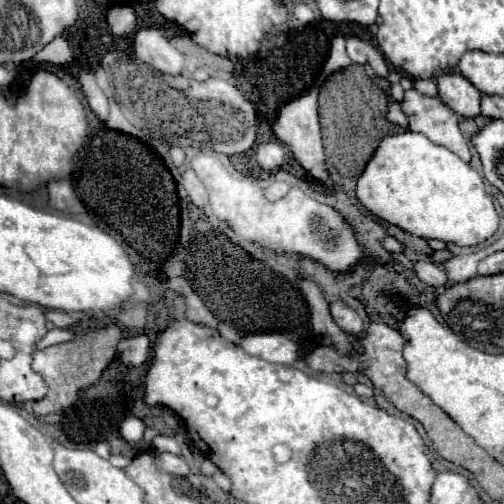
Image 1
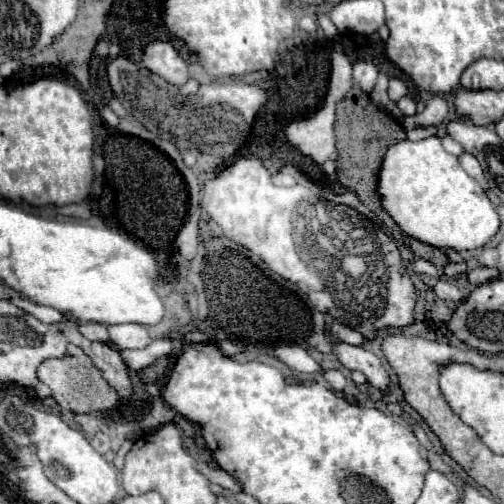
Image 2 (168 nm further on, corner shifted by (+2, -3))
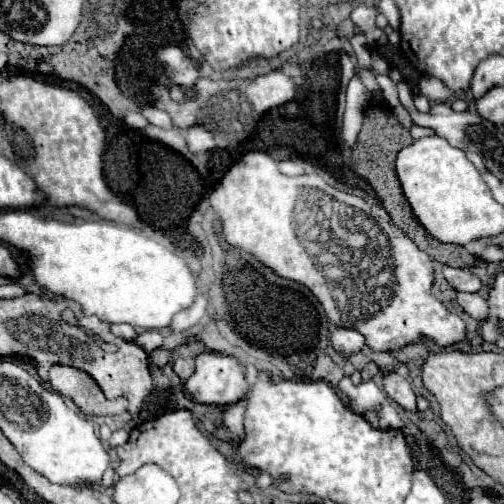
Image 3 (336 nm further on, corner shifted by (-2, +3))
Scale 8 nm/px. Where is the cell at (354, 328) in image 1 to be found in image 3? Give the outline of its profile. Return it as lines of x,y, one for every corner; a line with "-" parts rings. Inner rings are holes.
337,328
331,332
331,346
335,352
343,358
349,358
357,354
365,344
365,338
357,330
347,330
347,328

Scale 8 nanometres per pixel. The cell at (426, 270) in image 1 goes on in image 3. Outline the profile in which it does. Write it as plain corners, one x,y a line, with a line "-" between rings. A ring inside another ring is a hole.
485,290
477,292
477,294
465,294
465,292
457,292
457,302
461,304
461,308
475,320
483,322
489,314
489,306
487,306
487,294

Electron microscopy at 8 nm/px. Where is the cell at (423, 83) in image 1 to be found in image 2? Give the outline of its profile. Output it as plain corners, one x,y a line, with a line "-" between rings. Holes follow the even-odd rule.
431,96
427,100
427,108
421,112
421,114
415,114
411,118
411,122
405,122
405,130
407,128
415,128
415,126
441,126
447,118
447,112
449,112
449,106
447,106
447,100
443,96

